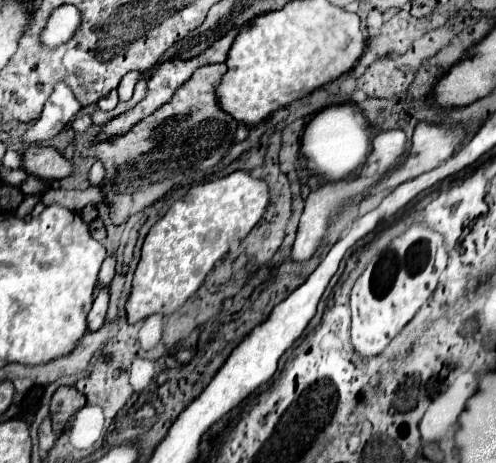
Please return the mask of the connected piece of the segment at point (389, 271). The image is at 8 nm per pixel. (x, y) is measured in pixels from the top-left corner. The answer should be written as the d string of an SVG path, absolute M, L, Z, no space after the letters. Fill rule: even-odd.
M413 225L403 235L395 237L389 247L363 271L363 275L357 279L353 291L351 291L351 341L355 351L361 357L377 357L383 353L383 349L405 329L405 325L415 317L415 313L421 309L423 303L433 295L437 287L437 279L443 273L447 265L447 253L443 247L443 239L439 233L425 225Z

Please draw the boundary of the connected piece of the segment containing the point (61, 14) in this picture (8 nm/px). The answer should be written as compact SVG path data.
M69 3L59 5L51 13L51 17L49 17L49 21L47 21L47 25L45 25L43 33L41 33L43 39L47 35L57 35L57 41L41 41L41 43L47 49L55 49L57 45L63 45L65 41L69 41L73 37L73 33L77 33L77 25L81 25L79 9L75 5L69 5Z

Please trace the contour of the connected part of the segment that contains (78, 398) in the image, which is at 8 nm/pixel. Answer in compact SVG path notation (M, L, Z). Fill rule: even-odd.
M59 387L51 399L51 421L53 421L53 431L61 435L69 423L69 419L85 407L87 399L83 393L77 393L75 387Z

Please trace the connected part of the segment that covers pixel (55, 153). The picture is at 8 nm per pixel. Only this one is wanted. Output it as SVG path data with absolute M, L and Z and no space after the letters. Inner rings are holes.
M31 145L23 153L23 169L39 179L63 179L73 173L73 161L59 149Z

